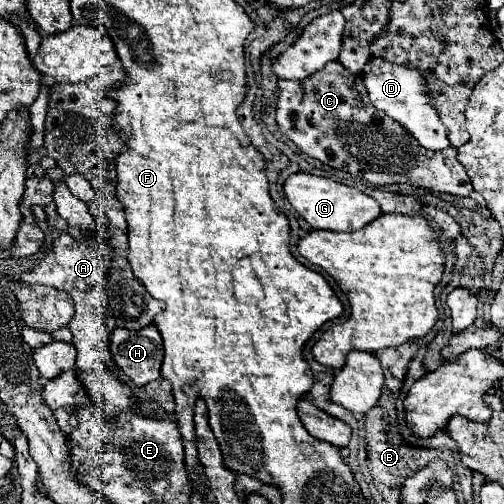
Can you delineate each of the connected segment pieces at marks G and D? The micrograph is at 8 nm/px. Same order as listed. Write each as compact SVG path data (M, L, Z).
M295 173L295 175L291 175L285 181L283 189L285 189L285 195L287 195L289 203L297 209L297 213L313 229L355 231L355 229L371 223L373 219L377 219L381 215L381 207L373 197L361 193L355 187L347 187L347 185L341 185L341 183L335 183L331 179L311 175L311 173Z
M370 57L364 66L362 78L373 107L391 115L395 121L403 123L403 127L419 141L419 145L423 145L429 151L441 151L449 147L447 127L441 123L439 113L429 97L427 81L417 67Z

